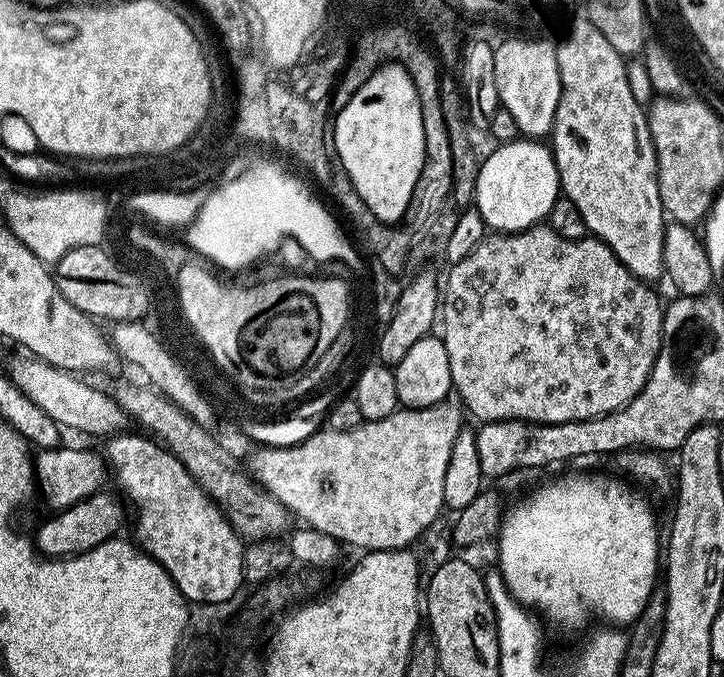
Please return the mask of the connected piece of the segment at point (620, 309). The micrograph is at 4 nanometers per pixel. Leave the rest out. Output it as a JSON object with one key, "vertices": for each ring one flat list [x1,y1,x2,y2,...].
{"vertices":[[533,226,524,229,522,232,485,235,480,244,474,246,474,250,470,254,466,254,466,258,462,258,462,262,451,265,447,270,449,271,448,293,446,293,445,296,443,293,442,296,442,320,444,316,444,332,442,331,442,339,446,346,446,358,450,358,452,386,454,387,455,393,458,392,460,394,461,397,459,396,459,399,462,401,463,407,467,409,469,413,472,411,473,414,477,416,477,421,531,420,534,424,565,424,566,422,574,422,575,420,593,420,595,416,604,416,607,412,617,412,620,408,625,408,625,406,644,389,644,383,647,382,648,376,652,373,656,355,660,352,660,341,664,335,662,303,660,304,655,294,647,289,649,287,643,281,639,280,638,277,612,253,608,244,603,244,601,240,595,238,567,240,559,236,553,228,547,226]]}

